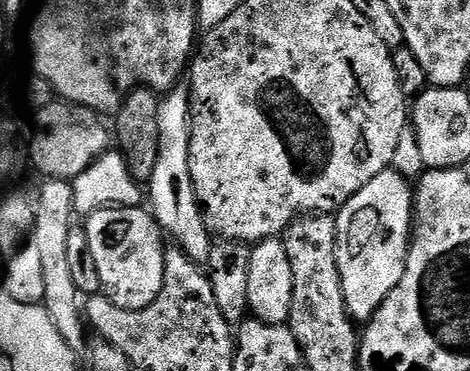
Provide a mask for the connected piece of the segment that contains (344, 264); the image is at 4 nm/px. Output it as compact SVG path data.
M395 169L378 173L370 185L362 185L350 201L340 208L336 220L336 256L342 277L342 293L349 301L372 299L373 308L380 307L386 297L402 281L404 264L408 261L408 244L412 233L414 218L414 191L409 180L399 175Z

